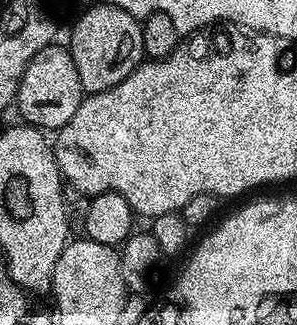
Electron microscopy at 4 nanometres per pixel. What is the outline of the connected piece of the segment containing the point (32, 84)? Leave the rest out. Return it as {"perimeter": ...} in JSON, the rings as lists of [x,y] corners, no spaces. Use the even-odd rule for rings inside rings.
{"perimeter":[[[51,45],[40,49],[36,57],[24,69],[24,77],[20,81],[16,108],[23,115],[25,122],[31,127],[57,132],[58,128],[72,121],[72,113],[80,109],[84,92],[80,85],[80,77],[76,73],[76,65],[72,61],[69,50],[65,46]]]}

